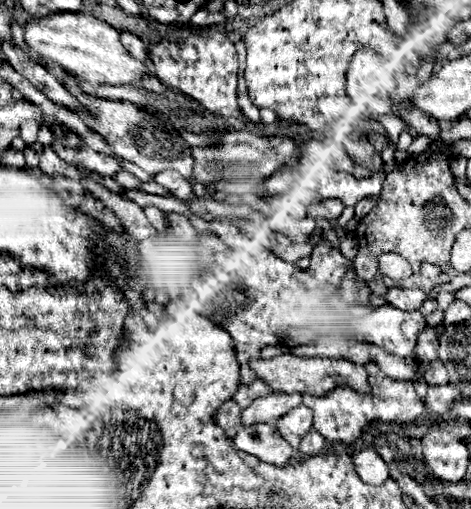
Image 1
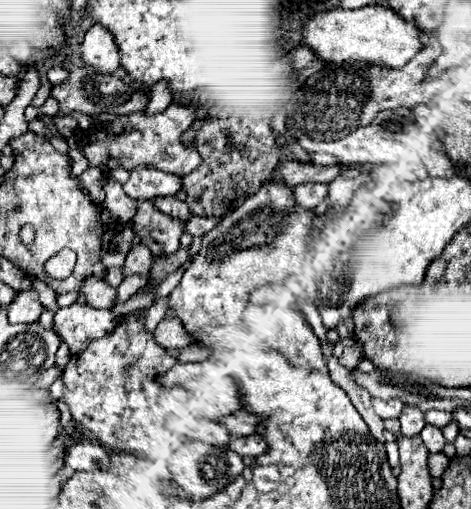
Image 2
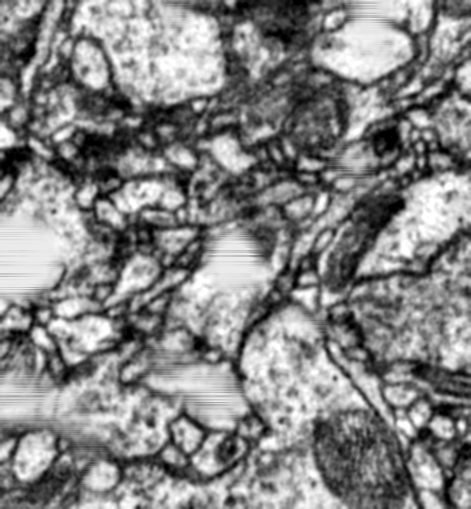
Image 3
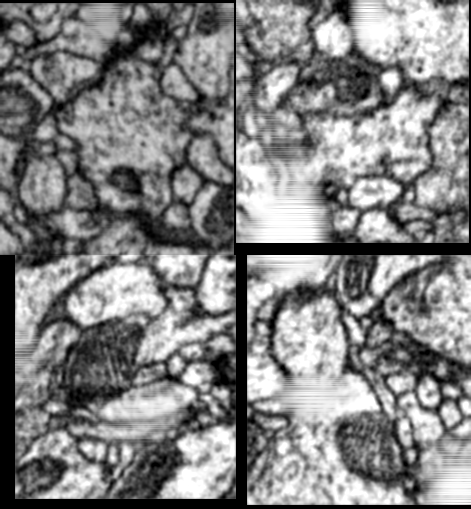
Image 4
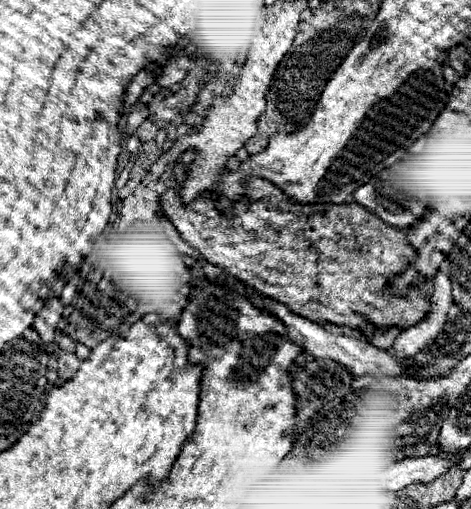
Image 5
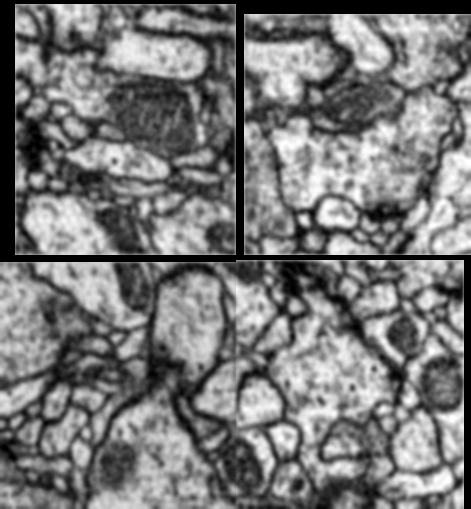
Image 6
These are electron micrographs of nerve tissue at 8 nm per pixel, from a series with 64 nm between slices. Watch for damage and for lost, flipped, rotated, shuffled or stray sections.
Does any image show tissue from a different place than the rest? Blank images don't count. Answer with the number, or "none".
5

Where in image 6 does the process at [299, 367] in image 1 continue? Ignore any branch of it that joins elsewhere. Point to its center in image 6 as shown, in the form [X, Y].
[222, 394]

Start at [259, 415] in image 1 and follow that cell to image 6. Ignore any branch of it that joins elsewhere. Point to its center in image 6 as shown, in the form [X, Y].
[260, 404]

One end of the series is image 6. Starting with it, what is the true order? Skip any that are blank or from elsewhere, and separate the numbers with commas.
6, 4, 2, 3, 1

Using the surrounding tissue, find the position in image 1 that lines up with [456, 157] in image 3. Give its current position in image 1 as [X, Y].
[0, 157]

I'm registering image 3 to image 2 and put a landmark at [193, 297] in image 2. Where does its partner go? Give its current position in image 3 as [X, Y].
[198, 301]

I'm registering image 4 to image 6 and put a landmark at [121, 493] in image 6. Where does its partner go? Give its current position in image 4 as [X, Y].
[360, 471]

